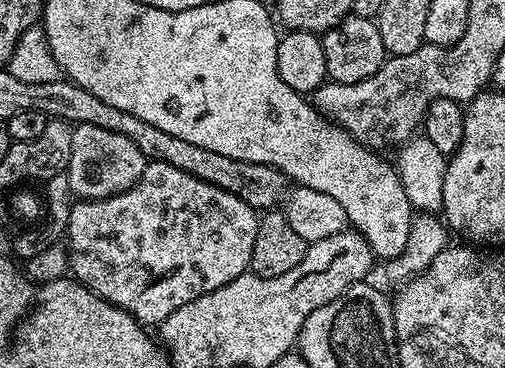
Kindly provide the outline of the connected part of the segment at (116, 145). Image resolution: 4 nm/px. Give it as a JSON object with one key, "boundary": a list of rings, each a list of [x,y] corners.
{"boundary":[[[78,125],[71,139],[71,159],[67,174],[70,179],[70,191],[74,198],[86,201],[98,201],[116,193],[127,191],[143,175],[147,159],[139,147],[119,131],[95,125]]]}

